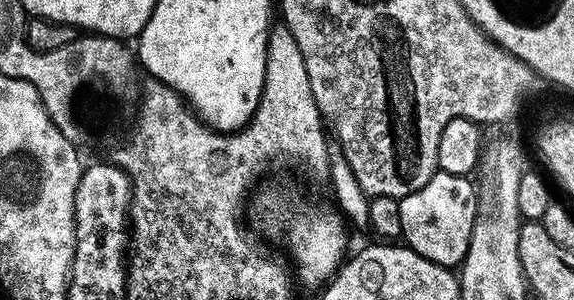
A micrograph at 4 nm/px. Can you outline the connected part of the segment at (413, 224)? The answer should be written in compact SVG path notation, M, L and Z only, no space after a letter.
M438 172L427 177L425 187L421 187L421 191L409 195L404 201L400 201L402 240L412 251L438 265L462 266L469 251L469 243L473 239L473 227L479 214L480 194L477 191L475 193L473 182L471 177L458 177Z

